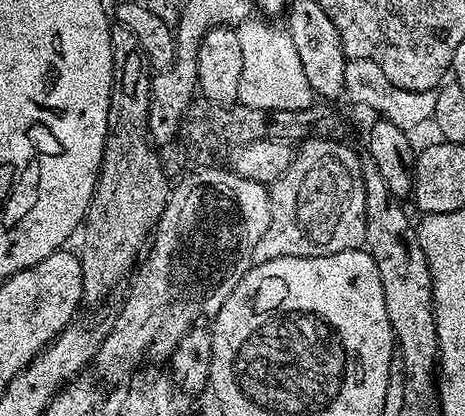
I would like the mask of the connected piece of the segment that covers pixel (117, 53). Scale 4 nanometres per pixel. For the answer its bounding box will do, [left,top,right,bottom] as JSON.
[79,22,170,306]

